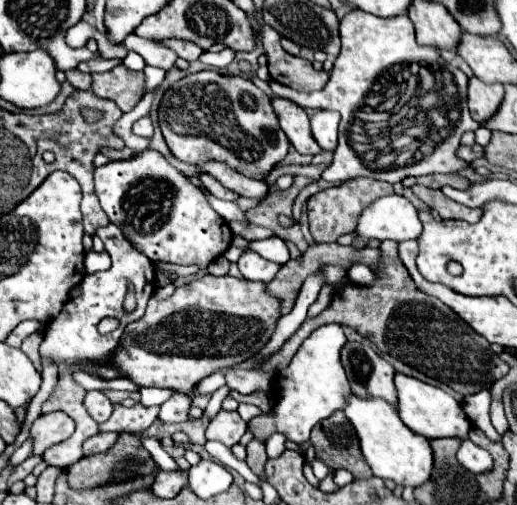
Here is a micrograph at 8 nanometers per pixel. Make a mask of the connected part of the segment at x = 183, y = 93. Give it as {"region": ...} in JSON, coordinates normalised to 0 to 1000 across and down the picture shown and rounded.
{"region":[[[412,137],[362,149],[319,180],[308,212],[308,251],[315,259],[315,271],[331,303],[342,315],[373,327],[397,327],[400,319],[427,319],[439,323],[451,339],[485,354],[513,354],[524,343],[524,335],[540,319],[547,319],[559,295],[559,275],[540,251],[520,192],[501,172],[493,172],[489,160],[455,149],[427,149],[424,141]]]}

